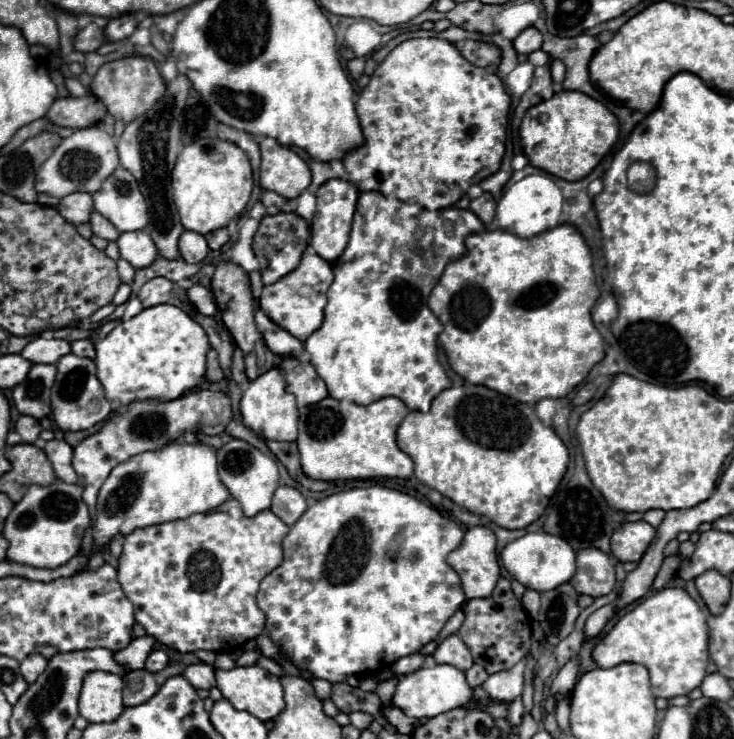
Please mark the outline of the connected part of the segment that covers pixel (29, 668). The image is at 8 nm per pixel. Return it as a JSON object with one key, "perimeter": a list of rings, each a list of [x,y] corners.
{"perimeter":[[[31,654],[31,656],[27,656],[27,658],[21,662],[21,674],[23,674],[23,678],[31,684],[31,682],[35,682],[37,676],[45,670],[45,666],[47,666],[47,660],[45,660],[43,656]]]}

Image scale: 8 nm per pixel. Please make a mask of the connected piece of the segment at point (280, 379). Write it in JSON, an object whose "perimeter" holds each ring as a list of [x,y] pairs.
{"perimeter":[[[271,368],[249,382],[241,398],[241,414],[243,414],[243,424],[265,440],[285,440],[285,442],[297,440],[297,422],[299,422],[297,404],[295,396],[287,392],[285,372],[281,368]]]}

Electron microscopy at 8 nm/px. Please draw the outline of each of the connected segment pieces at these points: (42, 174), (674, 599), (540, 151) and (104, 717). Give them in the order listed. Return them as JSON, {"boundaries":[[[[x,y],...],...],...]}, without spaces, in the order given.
{"boundaries":[[[[99,126],[75,130],[71,136],[63,138],[61,144],[53,150],[53,154],[43,162],[37,176],[37,192],[45,192],[57,198],[63,198],[73,192],[87,192],[95,194],[103,180],[109,178],[119,168],[119,154],[113,142],[113,136],[109,136]]],[[[663,588],[647,596],[593,646],[591,658],[601,668],[635,662],[649,670],[651,690],[657,698],[675,698],[699,688],[709,662],[707,614],[683,588]]],[[[561,90],[561,92],[553,94],[553,98],[531,106],[521,124],[521,146],[523,146],[525,156],[529,158],[529,164],[533,164],[535,168],[541,168],[557,178],[571,180],[571,182],[585,178],[601,162],[601,158],[611,150],[611,146],[617,142],[617,136],[619,136],[617,116],[611,110],[607,110],[607,106],[603,102],[583,94],[579,90]]],[[[89,672],[79,694],[79,714],[87,722],[111,722],[123,712],[123,678],[111,672]]]]}

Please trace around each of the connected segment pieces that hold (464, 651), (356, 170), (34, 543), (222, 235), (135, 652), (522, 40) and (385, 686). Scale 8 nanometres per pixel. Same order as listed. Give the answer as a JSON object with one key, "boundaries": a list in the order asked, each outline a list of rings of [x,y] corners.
{"boundaries":[[[[451,634],[439,644],[439,648],[433,654],[433,660],[437,664],[451,664],[463,672],[473,666],[473,656],[457,634]]],[[[411,38],[401,42],[377,66],[355,106],[365,142],[347,154],[343,164],[359,192],[375,190],[387,198],[419,204],[427,210],[441,210],[465,196],[471,184],[499,170],[505,154],[511,98],[495,70],[473,66],[453,42],[441,38]]],[[[59,478],[51,486],[29,486],[23,500],[13,506],[11,516],[5,520],[3,536],[9,540],[7,558],[35,568],[59,568],[77,556],[83,532],[91,522],[81,494],[83,488],[79,484],[67,484]]],[[[219,228],[215,232],[209,232],[205,238],[207,238],[207,244],[211,250],[219,250],[229,240],[229,232],[227,232],[227,228]]],[[[141,636],[141,638],[133,638],[125,648],[117,650],[113,654],[115,662],[121,664],[125,670],[141,670],[145,666],[145,660],[149,656],[149,652],[155,648],[155,640],[151,636]]],[[[531,26],[531,28],[523,30],[523,32],[513,40],[513,44],[515,44],[515,50],[517,50],[519,54],[531,54],[531,52],[535,52],[535,50],[541,48],[543,36],[541,36],[541,32],[539,32],[537,28]]],[[[389,678],[389,680],[385,680],[385,682],[379,684],[379,698],[381,698],[383,706],[389,706],[391,704],[393,690],[395,690],[395,678]]]]}

